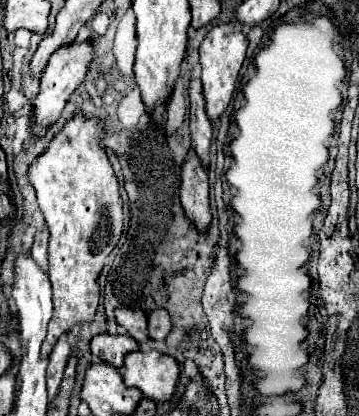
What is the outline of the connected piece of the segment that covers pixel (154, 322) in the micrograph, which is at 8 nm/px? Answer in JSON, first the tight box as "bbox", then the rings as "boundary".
{"bbox":[149,310,171,340],"boundary":[[[155,310],[149,314],[149,336],[153,340],[165,340],[171,332],[171,316],[167,310]]]}

